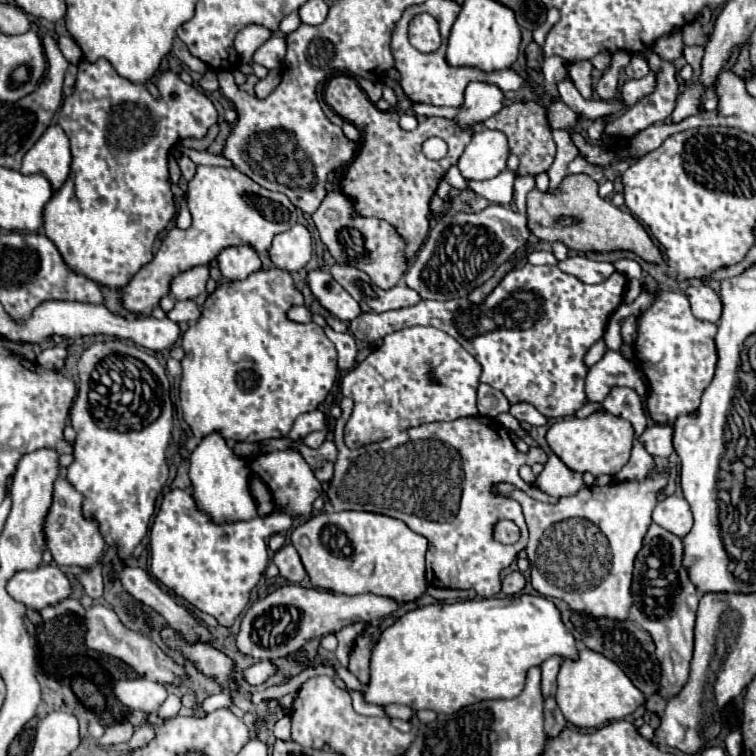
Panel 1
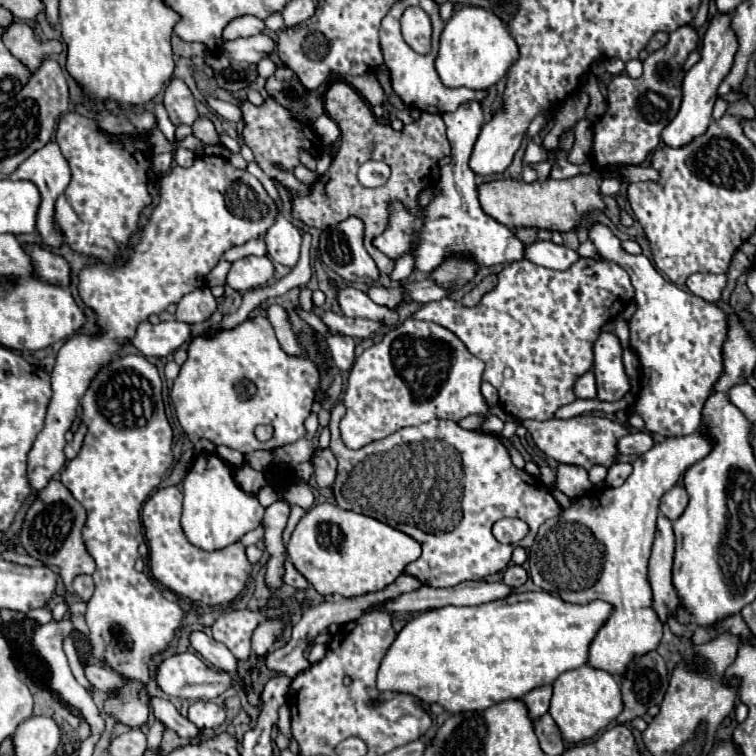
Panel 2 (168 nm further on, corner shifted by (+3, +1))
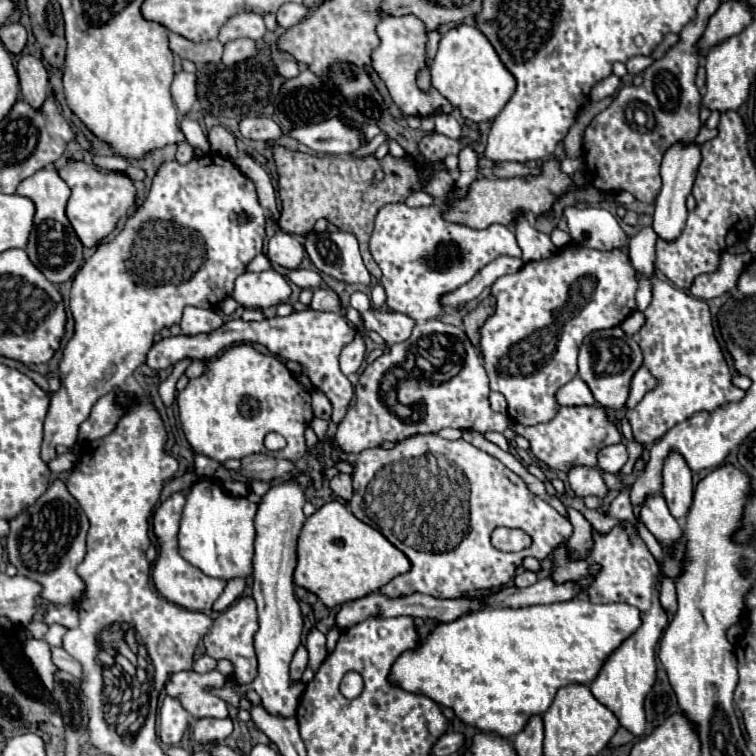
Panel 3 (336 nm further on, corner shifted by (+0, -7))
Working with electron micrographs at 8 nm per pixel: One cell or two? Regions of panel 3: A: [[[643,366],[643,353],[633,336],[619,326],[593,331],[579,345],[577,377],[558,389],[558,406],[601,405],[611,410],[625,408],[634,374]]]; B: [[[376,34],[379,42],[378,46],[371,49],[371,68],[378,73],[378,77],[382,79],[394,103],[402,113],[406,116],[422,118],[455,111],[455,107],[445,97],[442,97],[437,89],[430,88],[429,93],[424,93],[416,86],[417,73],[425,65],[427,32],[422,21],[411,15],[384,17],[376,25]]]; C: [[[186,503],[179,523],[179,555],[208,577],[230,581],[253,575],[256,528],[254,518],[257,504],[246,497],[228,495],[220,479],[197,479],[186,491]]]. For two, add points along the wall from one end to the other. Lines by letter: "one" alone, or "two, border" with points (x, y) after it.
A: two, border (577, 377), (589, 389), (597, 403)
B: one
C: one

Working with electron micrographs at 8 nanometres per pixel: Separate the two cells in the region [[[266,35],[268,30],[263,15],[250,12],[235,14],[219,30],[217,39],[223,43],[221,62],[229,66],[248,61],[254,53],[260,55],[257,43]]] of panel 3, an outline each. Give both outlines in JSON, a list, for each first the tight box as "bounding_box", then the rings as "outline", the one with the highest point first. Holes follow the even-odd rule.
[{"bounding_box":[217,12,268,44],"outline":[[[242,12],[230,17],[230,19],[222,25],[217,39],[220,40],[220,43],[226,44],[228,41],[246,37],[258,43],[262,41],[266,35],[268,35],[268,30],[263,15]]]},{"bounding_box":[221,37,260,65],"outline":[[[242,37],[223,44],[221,62],[224,65],[234,65],[241,61],[248,61],[248,57],[254,57],[254,53],[260,55],[257,42],[253,39]]]}]

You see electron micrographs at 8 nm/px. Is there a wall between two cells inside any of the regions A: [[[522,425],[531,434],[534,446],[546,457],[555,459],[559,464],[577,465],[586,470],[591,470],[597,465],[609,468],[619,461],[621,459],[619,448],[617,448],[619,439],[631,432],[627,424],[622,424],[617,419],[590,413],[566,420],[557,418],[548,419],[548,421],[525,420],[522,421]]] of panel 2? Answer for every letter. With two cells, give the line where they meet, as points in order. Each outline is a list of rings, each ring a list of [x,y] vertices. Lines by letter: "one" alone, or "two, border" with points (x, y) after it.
A: one

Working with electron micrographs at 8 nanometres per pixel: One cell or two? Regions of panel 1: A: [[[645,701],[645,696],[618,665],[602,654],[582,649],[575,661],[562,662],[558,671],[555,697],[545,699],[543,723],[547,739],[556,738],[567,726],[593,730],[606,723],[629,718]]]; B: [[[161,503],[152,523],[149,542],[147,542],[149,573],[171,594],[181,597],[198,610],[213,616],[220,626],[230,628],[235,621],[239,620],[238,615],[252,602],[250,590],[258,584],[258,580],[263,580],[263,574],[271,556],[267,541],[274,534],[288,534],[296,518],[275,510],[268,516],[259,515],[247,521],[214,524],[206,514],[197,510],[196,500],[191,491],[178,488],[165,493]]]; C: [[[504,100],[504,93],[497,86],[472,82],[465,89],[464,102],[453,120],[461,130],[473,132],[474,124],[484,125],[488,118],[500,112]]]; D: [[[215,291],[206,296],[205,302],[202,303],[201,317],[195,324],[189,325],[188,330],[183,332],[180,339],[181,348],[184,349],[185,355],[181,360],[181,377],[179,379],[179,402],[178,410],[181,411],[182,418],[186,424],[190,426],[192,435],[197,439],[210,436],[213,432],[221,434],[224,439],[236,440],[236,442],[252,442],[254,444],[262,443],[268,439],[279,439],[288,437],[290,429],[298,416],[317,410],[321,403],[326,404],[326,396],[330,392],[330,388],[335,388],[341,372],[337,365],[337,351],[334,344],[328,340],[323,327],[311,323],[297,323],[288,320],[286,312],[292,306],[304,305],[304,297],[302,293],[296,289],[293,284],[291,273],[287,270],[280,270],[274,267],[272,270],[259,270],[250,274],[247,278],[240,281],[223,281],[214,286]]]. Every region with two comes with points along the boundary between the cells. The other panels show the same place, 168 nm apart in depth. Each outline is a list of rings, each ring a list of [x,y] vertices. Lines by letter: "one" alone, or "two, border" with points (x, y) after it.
A: two, border (555, 697), (557, 707), (569, 725)
B: one
C: one
D: one

